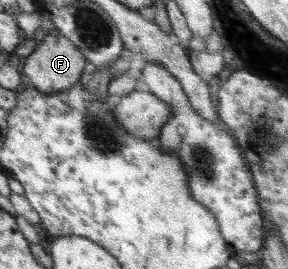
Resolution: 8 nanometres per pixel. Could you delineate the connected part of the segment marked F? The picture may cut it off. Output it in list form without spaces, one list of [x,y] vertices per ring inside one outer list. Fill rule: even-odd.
[[[53,29],[53,32],[45,35],[42,45],[37,46],[31,55],[26,57],[23,71],[38,91],[59,93],[69,90],[71,85],[76,85],[77,81],[80,81],[79,77],[81,77],[85,65],[87,65],[86,56],[79,50],[78,45],[67,40],[67,37],[57,29]]]

